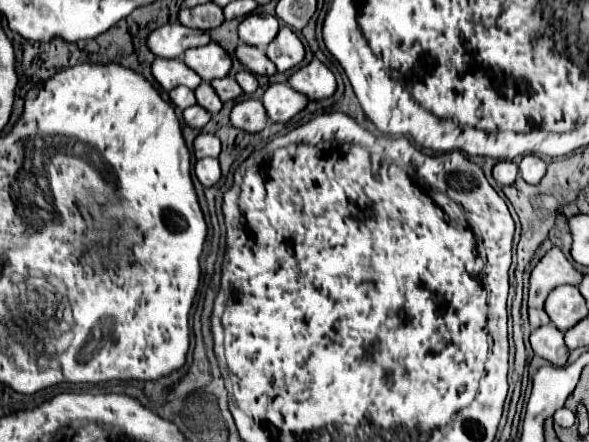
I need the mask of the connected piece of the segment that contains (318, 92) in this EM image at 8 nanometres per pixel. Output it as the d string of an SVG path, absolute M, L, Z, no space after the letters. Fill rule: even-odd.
M319 60L303 66L289 78L289 86L301 94L307 94L311 100L331 98L337 90L337 82L333 72Z

